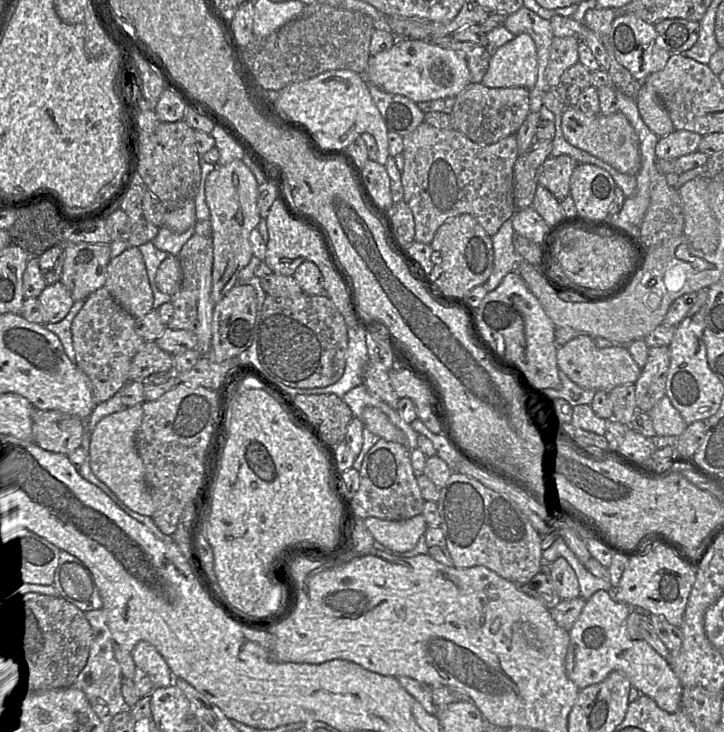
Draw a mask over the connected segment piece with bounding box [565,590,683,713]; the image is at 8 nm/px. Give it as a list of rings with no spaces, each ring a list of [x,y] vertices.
[[[598,590],[586,602],[569,630],[569,646],[565,658],[568,678],[580,689],[602,682],[610,673],[623,673],[642,695],[651,698],[667,713],[681,708],[683,687],[668,661],[644,640],[632,640],[627,632],[631,607],[616,601],[613,594]]]

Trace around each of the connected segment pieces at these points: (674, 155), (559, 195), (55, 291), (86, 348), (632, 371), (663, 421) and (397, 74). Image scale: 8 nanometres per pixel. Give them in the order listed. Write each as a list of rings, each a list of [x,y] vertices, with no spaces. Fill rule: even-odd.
[[[674,130],[672,133],[660,137],[655,155],[660,159],[677,159],[698,150],[702,136],[687,130]]]
[[[562,154],[548,157],[536,169],[536,181],[547,188],[554,197],[562,201],[570,192],[570,177],[579,163],[572,157]]]
[[[61,281],[47,285],[38,296],[43,316],[43,325],[57,323],[70,311],[74,300]]]
[[[105,287],[91,293],[73,319],[71,333],[77,366],[92,384],[95,405],[123,389],[132,358],[145,342],[134,330],[135,318],[126,312]]]
[[[582,334],[557,348],[557,366],[579,387],[607,393],[617,386],[634,384],[641,374],[641,368],[631,357],[627,346],[598,348],[594,338],[587,334]]]
[[[666,396],[646,413],[652,420],[656,436],[679,437],[687,428],[687,423]]]
[[[398,38],[388,51],[371,56],[363,74],[369,84],[415,103],[456,97],[469,83],[467,58],[451,49],[445,49],[422,40]]]

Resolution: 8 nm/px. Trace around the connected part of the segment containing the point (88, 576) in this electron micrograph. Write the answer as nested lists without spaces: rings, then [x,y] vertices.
[[[60,552],[52,587],[60,598],[83,613],[103,608],[103,601],[91,572],[68,552]]]

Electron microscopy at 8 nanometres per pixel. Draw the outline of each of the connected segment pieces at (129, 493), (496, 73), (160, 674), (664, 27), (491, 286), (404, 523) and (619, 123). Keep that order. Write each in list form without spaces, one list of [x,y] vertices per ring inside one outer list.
[[[142,405],[127,407],[102,418],[90,435],[90,467],[98,480],[132,511],[152,517],[154,503],[145,481],[145,468],[135,444],[143,418]]]
[[[529,34],[516,35],[505,45],[492,49],[488,70],[480,82],[489,88],[534,87],[538,60],[534,40]]]
[[[139,642],[132,650],[133,661],[137,668],[143,670],[154,688],[165,688],[174,683],[174,676],[164,658],[148,642]]]
[[[664,19],[654,24],[655,30],[672,54],[681,54],[689,50],[697,41],[700,24],[685,19]]]
[[[512,217],[507,219],[499,228],[492,239],[493,264],[492,272],[483,285],[488,292],[496,289],[503,278],[511,271],[515,270],[515,262],[519,256],[513,245],[514,229]]]
[[[422,514],[404,520],[384,520],[375,517],[364,519],[375,541],[391,552],[404,553],[416,547],[428,527]]]
[[[568,106],[562,114],[561,128],[565,140],[571,145],[600,158],[623,174],[636,176],[639,172],[640,141],[634,127],[622,112],[589,115],[576,106]]]

